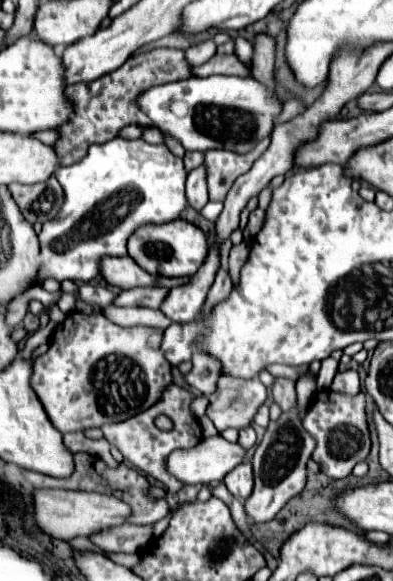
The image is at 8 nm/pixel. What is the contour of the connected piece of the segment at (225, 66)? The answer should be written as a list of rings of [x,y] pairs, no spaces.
[[[215,54],[207,64],[201,64],[195,68],[197,76],[211,76],[211,74],[235,74],[235,76],[249,76],[251,70],[245,70],[241,66],[241,60],[235,58],[235,54]]]

